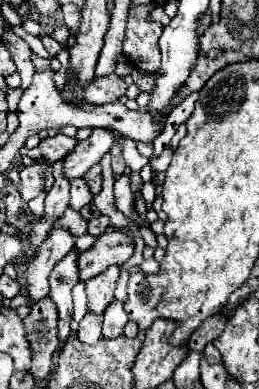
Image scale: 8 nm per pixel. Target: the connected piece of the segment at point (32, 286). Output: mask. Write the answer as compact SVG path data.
M54 230L50 232L46 244L30 258L26 268L26 292L32 304L42 300L50 286L48 276L52 268L74 248L74 236L68 230Z

